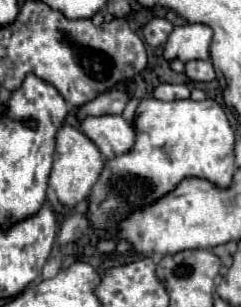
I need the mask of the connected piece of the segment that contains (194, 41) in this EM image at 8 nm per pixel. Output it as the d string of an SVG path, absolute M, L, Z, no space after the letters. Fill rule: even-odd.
M183 24L177 26L165 44L165 60L179 58L189 60L209 60L209 46L213 40L213 30L207 24Z

